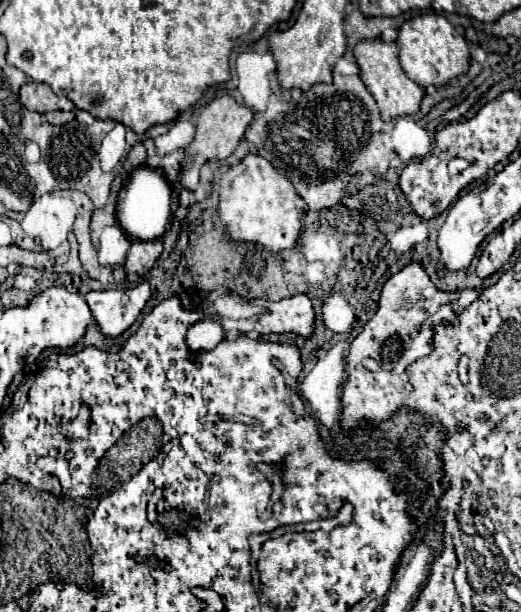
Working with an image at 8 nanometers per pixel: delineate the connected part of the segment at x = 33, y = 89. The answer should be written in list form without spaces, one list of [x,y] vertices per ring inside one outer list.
[[[26,83],[20,89],[20,103],[28,109],[28,111],[36,111],[36,113],[48,113],[48,111],[72,111],[74,103],[66,97],[58,97],[52,93],[52,89],[44,83]]]

